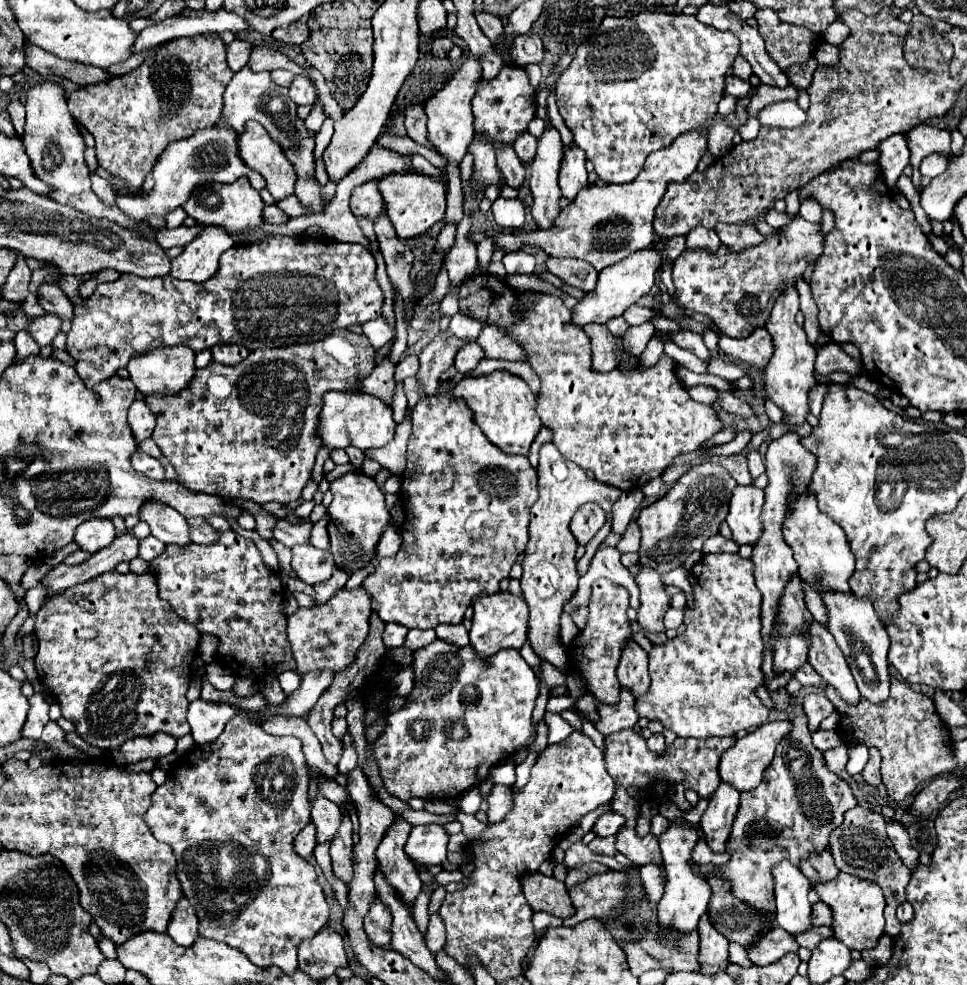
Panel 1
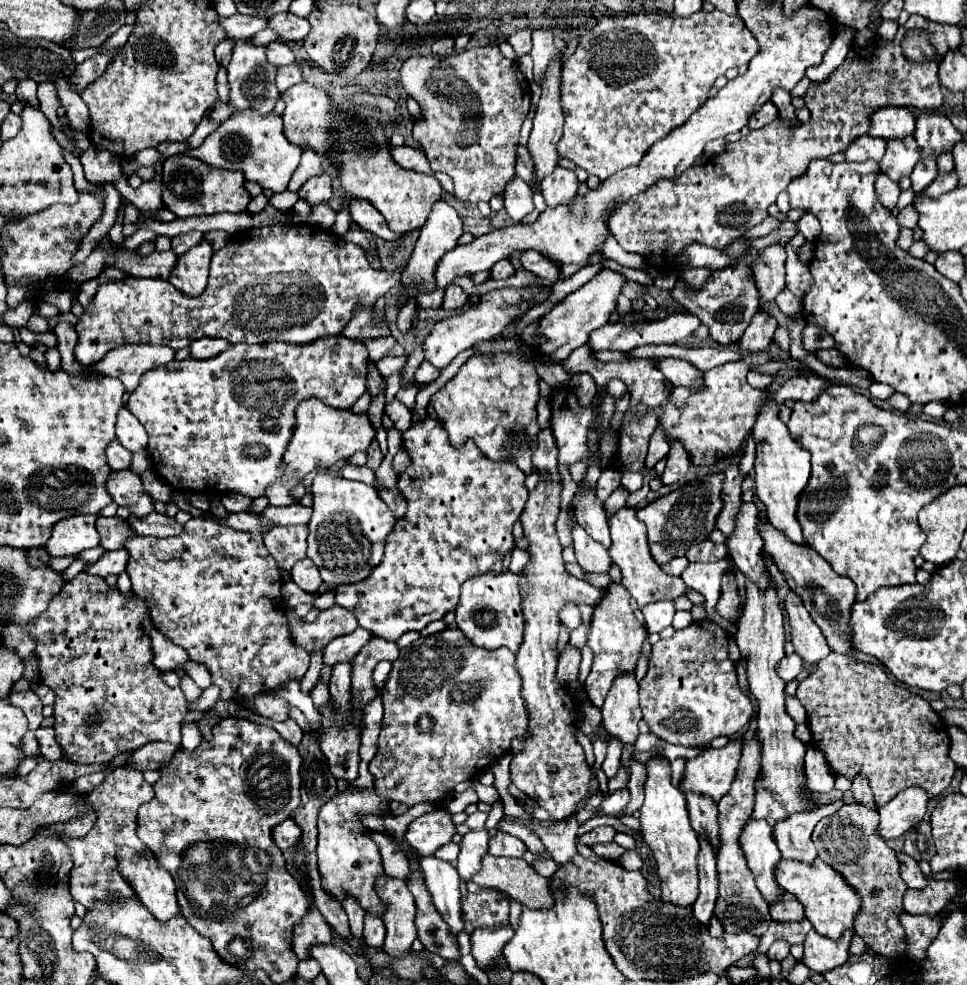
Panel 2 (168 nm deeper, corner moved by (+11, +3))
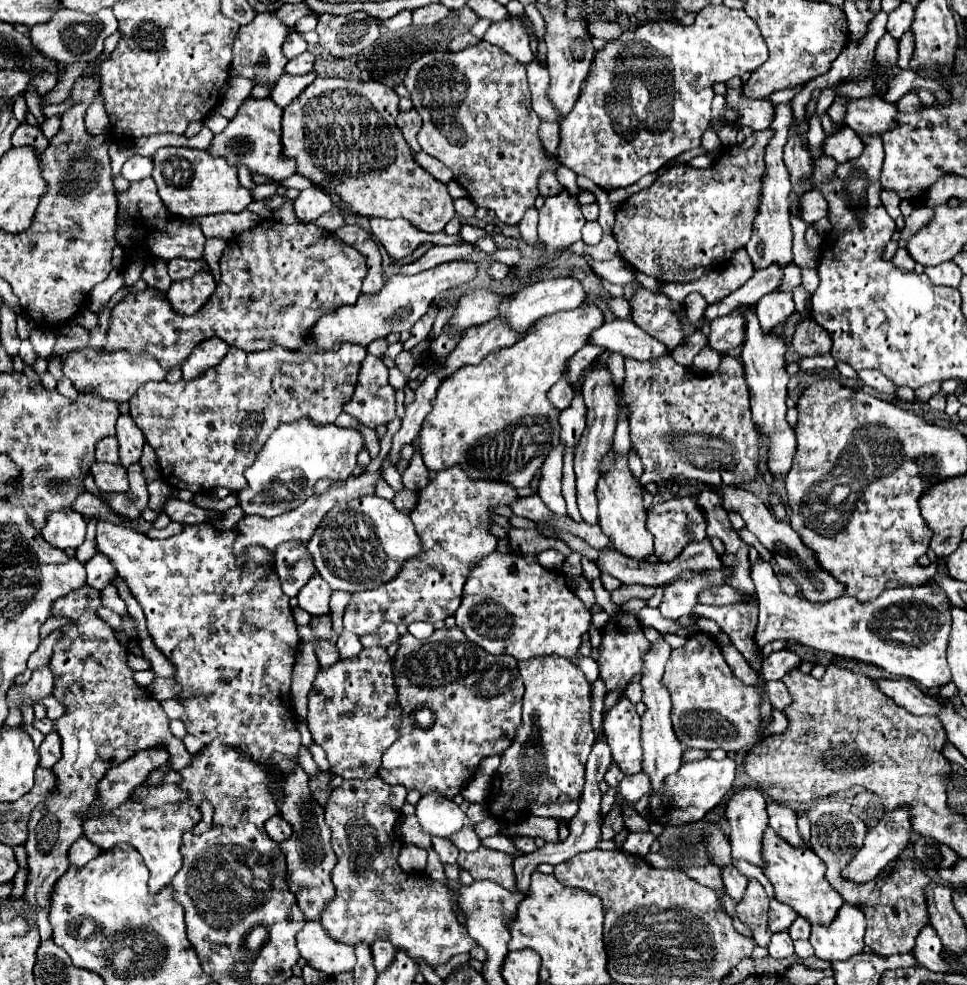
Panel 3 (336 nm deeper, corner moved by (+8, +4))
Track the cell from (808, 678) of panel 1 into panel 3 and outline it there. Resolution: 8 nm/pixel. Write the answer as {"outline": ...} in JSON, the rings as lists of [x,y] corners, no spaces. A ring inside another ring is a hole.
{"outline":[[[784,648],[762,660],[762,676],[764,680],[782,680],[786,674],[790,674],[790,670],[798,668],[800,664],[800,656],[794,650]]]}

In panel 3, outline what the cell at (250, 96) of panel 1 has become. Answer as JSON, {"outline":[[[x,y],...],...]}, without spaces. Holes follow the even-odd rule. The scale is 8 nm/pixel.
{"outline":[[[270,12],[256,14],[252,24],[240,26],[232,46],[232,66],[236,74],[254,80],[254,84],[268,84],[270,88],[274,88],[280,76],[284,74],[284,66],[288,62],[282,54],[282,42],[286,40],[286,36],[288,36],[286,26]]]}

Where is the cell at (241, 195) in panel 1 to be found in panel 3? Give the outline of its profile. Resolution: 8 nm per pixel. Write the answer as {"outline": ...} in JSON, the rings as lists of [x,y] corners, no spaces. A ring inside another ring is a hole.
{"outline":[[[160,148],[152,156],[154,172],[152,178],[158,186],[158,194],[166,208],[178,218],[192,218],[204,214],[242,212],[252,202],[250,190],[238,182],[236,168],[230,168],[226,160],[208,156],[206,150],[192,148]]]}

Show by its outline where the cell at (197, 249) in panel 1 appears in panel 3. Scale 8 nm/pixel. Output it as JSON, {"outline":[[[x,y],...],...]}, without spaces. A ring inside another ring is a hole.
{"outline":[[[202,270],[202,272],[196,272],[188,280],[172,282],[168,290],[168,298],[176,312],[194,314],[198,312],[198,308],[204,306],[204,302],[210,298],[214,288],[216,288],[216,282],[214,282],[212,272]]]}

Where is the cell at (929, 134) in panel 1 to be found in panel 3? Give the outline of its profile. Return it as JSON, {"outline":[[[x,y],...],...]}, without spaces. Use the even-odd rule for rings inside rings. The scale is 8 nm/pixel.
{"outline":[[[880,96],[852,100],[846,110],[846,126],[854,128],[860,136],[880,136],[898,126],[898,106]]]}

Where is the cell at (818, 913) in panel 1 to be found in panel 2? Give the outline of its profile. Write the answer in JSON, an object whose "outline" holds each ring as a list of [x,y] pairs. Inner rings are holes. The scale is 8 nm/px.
{"outline":[[[797,899],[781,901],[781,905],[771,905],[771,919],[773,921],[801,921],[805,919],[803,905]]]}

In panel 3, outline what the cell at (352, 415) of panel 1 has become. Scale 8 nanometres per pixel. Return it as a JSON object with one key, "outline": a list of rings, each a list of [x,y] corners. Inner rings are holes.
{"outline":[[[298,418],[294,422],[280,424],[266,442],[266,448],[262,448],[262,452],[258,454],[256,464],[246,470],[246,480],[250,488],[238,494],[240,506],[244,508],[246,514],[264,516],[264,502],[280,500],[280,488],[288,492],[286,500],[302,500],[306,496],[312,496],[312,488],[318,478],[326,476],[334,480],[346,480],[356,468],[356,456],[362,448],[364,448],[364,436],[354,428],[340,428],[336,424],[318,424],[310,418]],[[264,466],[272,466],[274,474],[272,480],[264,480]]]}

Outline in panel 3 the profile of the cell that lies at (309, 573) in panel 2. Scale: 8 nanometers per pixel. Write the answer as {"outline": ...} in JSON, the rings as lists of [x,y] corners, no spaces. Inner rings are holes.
{"outline":[[[314,574],[308,584],[304,584],[304,588],[298,592],[298,606],[304,608],[306,612],[310,612],[312,616],[320,616],[320,614],[328,614],[328,602],[330,602],[330,586],[326,584],[326,580],[322,580],[322,576]]]}

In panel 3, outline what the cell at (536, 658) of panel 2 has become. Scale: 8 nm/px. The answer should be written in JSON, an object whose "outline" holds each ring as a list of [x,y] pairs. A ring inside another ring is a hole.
{"outline":[[[550,654],[550,656],[536,656],[530,660],[520,660],[518,670],[522,674],[526,692],[524,692],[524,706],[522,706],[522,726],[518,728],[518,736],[514,744],[500,756],[500,768],[492,780],[492,792],[486,800],[488,814],[502,822],[518,820],[528,802],[564,802],[574,800],[582,794],[584,788],[584,766],[590,754],[590,748],[596,740],[590,724],[590,682],[584,680],[578,666],[570,660]]]}

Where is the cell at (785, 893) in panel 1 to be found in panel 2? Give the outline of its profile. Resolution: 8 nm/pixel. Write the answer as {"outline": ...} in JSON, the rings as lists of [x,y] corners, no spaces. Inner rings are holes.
{"outline":[[[749,817],[739,835],[739,845],[747,857],[747,865],[755,875],[757,889],[767,903],[779,903],[783,889],[775,883],[775,865],[781,859],[781,853],[773,841],[771,825],[763,819]]]}

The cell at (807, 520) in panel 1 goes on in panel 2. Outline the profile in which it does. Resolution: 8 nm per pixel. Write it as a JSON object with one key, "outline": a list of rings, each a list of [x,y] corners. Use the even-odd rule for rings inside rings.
{"outline":[[[767,393],[767,401],[759,407],[757,421],[753,425],[753,439],[757,445],[755,457],[755,495],[767,507],[767,519],[787,533],[787,537],[795,543],[805,543],[801,535],[801,525],[795,517],[799,493],[805,489],[809,479],[809,459],[811,453],[803,449],[789,433],[787,425],[779,419],[779,405],[773,401],[771,393]]]}

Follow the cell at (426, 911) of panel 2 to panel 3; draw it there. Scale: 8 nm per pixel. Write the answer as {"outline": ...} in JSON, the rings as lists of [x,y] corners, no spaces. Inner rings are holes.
{"outline":[[[408,816],[406,822],[402,822],[400,826],[406,828],[406,842],[408,844],[414,844],[414,846],[418,846],[422,850],[428,850],[430,848],[430,836],[426,836],[426,834],[420,832],[418,822],[416,822],[414,816]]]}

